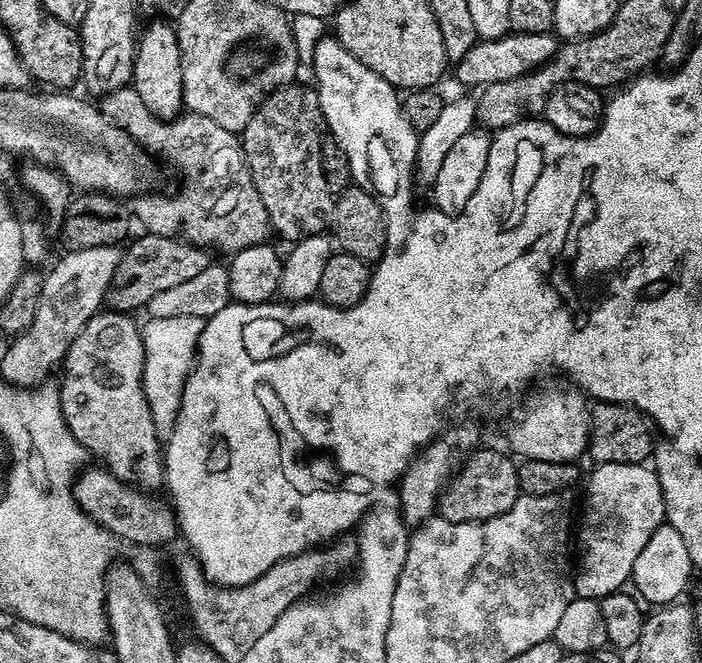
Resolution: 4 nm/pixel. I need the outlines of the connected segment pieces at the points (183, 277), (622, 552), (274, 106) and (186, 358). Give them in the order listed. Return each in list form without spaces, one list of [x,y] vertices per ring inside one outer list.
[[[140,234],[134,240],[127,245],[128,252],[126,248],[121,255],[112,283],[108,285],[106,304],[109,309],[117,312],[132,314],[135,313],[135,308],[143,309],[150,302],[150,298],[154,298],[154,294],[194,278],[199,271],[206,270],[210,263],[209,253],[205,249],[175,236]]]
[[[647,463],[596,464],[593,469],[588,476],[588,489],[584,492],[584,517],[578,520],[580,565],[574,568],[574,592],[582,599],[599,601],[602,596],[619,592],[622,582],[632,578],[634,561],[638,559],[638,554],[642,554],[646,542],[650,542],[650,534],[665,523],[665,518],[660,479]]]
[[[293,82],[273,89],[261,101],[250,122],[240,134],[248,169],[251,170],[259,197],[262,198],[263,205],[270,214],[272,227],[290,242],[306,236],[323,235],[335,221],[335,195],[329,190],[322,170],[321,146],[326,125],[321,112],[320,96],[311,85],[304,86],[300,83]]]
[[[151,318],[148,325],[143,325],[144,338],[144,392],[148,396],[148,404],[152,407],[152,416],[156,419],[157,429],[161,433],[171,433],[172,427],[180,414],[180,403],[198,355],[200,336],[204,333],[206,323],[202,318]]]

